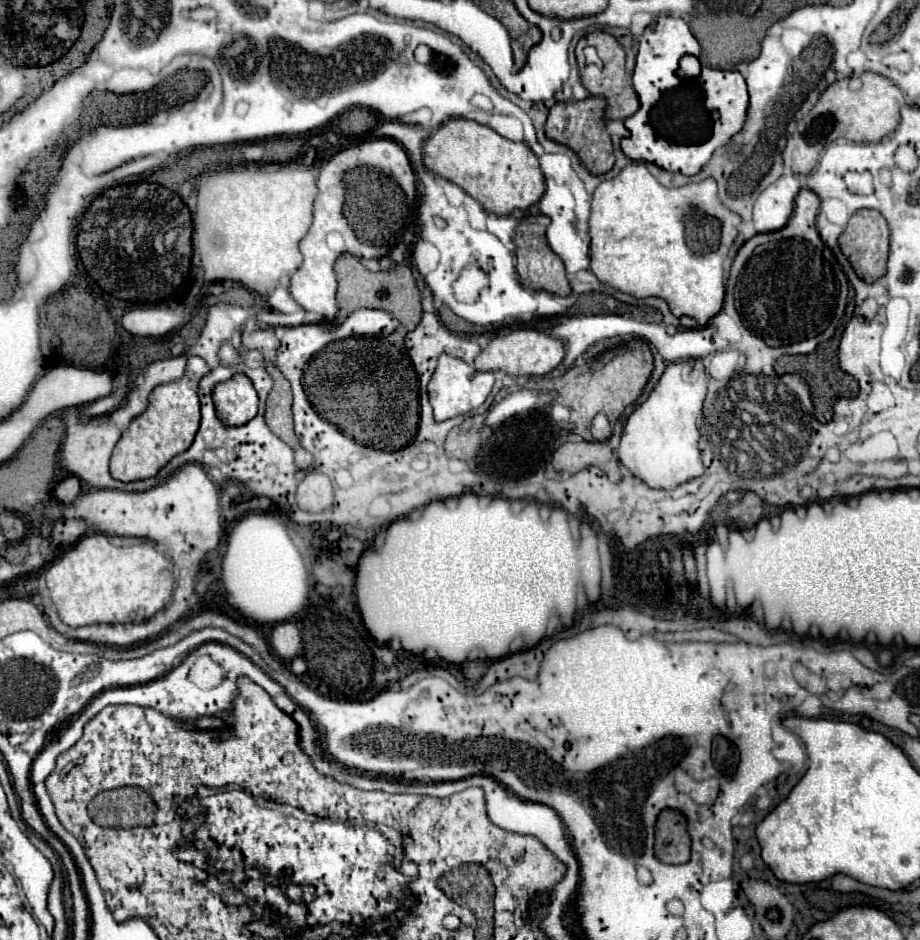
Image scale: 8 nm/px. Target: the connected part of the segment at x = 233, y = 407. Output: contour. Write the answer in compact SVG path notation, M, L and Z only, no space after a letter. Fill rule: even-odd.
M236 374L214 388L214 404L222 422L240 426L256 416L258 394L244 374Z

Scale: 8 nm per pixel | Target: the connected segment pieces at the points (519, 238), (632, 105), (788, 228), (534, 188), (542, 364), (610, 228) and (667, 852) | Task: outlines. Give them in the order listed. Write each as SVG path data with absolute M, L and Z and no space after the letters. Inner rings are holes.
M530 214L518 224L516 238L514 238L516 256L518 256L516 270L518 270L520 280L524 282L526 288L544 290L544 292L558 294L558 296L568 296L572 292L572 288L570 288L570 282L566 278L566 272L564 272L564 262L552 252L552 248L546 242L548 224L550 224L550 218L544 216L544 214L536 214L536 216Z
M600 30L584 36L584 38L578 42L578 46L576 46L576 60L578 60L578 66L580 66L580 68L586 66L586 64L584 64L584 54L582 54L582 48L584 48L584 46L596 46L600 58L604 60L604 70L602 70L600 80L582 80L584 86L586 86L586 90L588 90L592 96L604 96L604 98L606 98L608 104L606 104L606 114L604 114L604 116L606 116L608 120L626 120L626 118L630 118L630 116L640 108L640 102L638 102L638 96L636 96L636 92L634 92L632 84L630 84L630 78L628 78L628 74L626 74L626 70L624 70L624 50L622 50L622 46L618 44L618 40L616 40L614 36L610 36L610 34L606 34L606 32L600 32Z
M800 190L794 204L790 222L780 230L782 238L806 238L816 246L824 246L816 232L816 214L820 210L820 198L812 190Z
M454 118L442 124L428 138L424 150L424 166L428 170L462 186L488 212L512 214L512 210L528 210L546 192L536 154L524 142L506 140L492 128L474 120Z
M531 328L511 330L506 336L496 336L476 356L474 368L484 372L508 372L514 376L544 376L552 372L564 358L564 344L558 338Z
M642 162L630 164L624 166L616 178L602 182L594 192L590 230L588 230L592 238L590 270L600 282L610 284L612 288L624 294L636 298L648 298L648 296L664 298L674 316L690 316L696 318L700 326L706 326L706 322L722 310L722 300L724 300L722 264L738 234L738 226L740 226L740 216L728 210L720 202L714 180L708 178L680 188L666 188L658 184L658 180L654 180L654 176L648 172L648 168Z
M664 808L656 822L656 858L666 864L684 864L690 858L688 820L682 812Z

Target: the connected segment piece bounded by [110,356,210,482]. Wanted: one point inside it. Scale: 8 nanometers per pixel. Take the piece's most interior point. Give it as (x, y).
(167, 428)

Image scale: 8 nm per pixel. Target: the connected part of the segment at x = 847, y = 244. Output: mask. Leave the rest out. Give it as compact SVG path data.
M860 210L850 218L850 222L848 222L846 230L842 232L842 236L838 238L838 242L840 242L842 254L850 260L850 264L860 280L866 280L868 284L872 284L886 274L888 234L890 234L888 224L878 210Z

